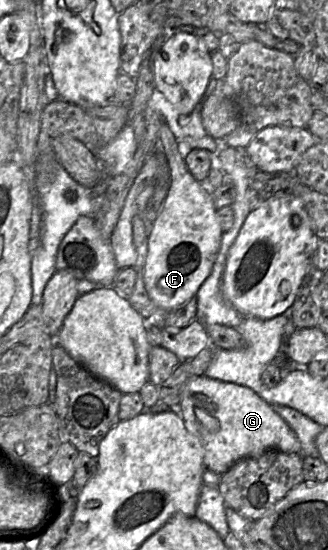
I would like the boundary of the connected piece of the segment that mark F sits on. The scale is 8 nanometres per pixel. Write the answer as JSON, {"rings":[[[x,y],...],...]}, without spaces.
{"rings":[[[166,121],[158,132],[156,151],[165,154],[170,170],[170,186],[162,208],[150,228],[148,252],[144,263],[144,283],[156,306],[163,311],[179,308],[197,295],[212,271],[217,258],[222,229],[212,194],[206,192],[188,171],[178,151],[177,139]]]}

